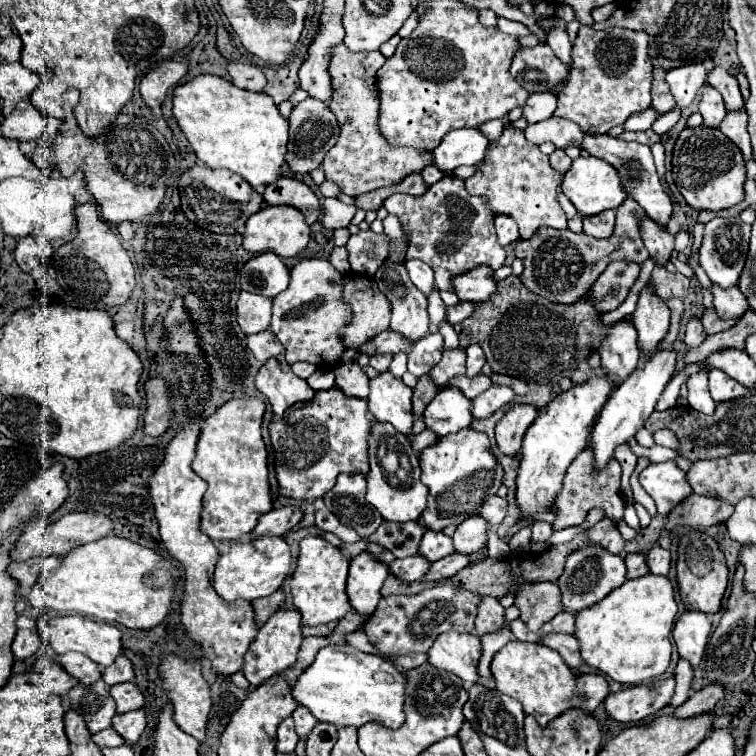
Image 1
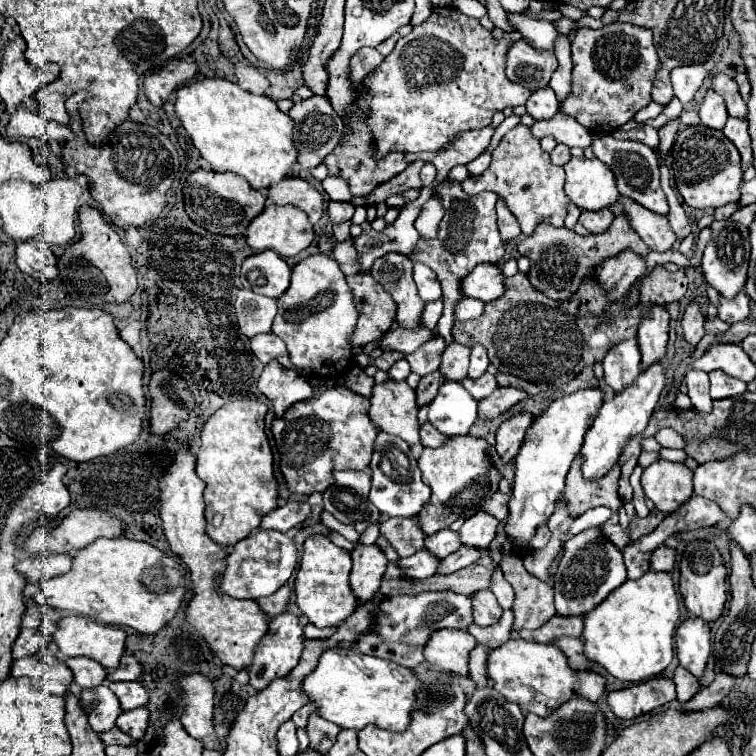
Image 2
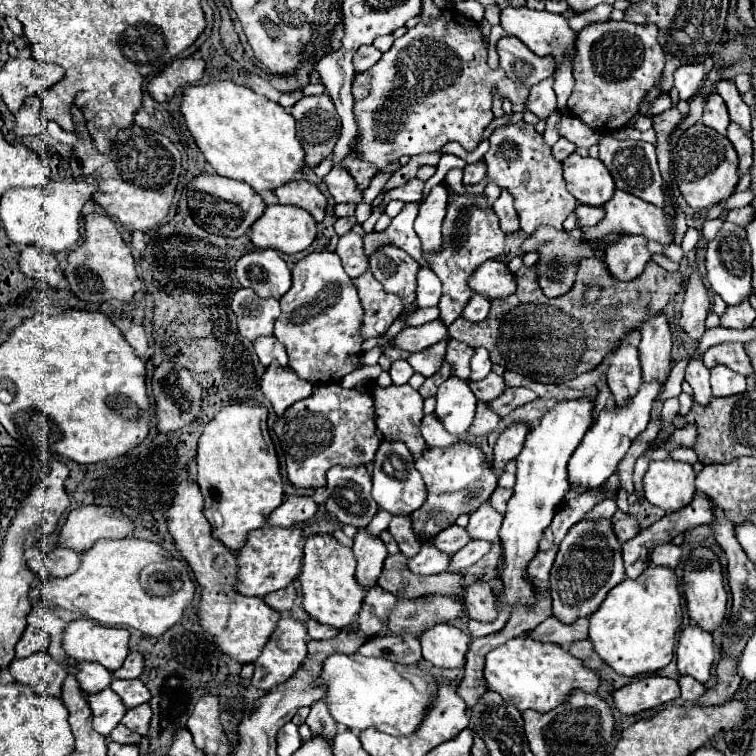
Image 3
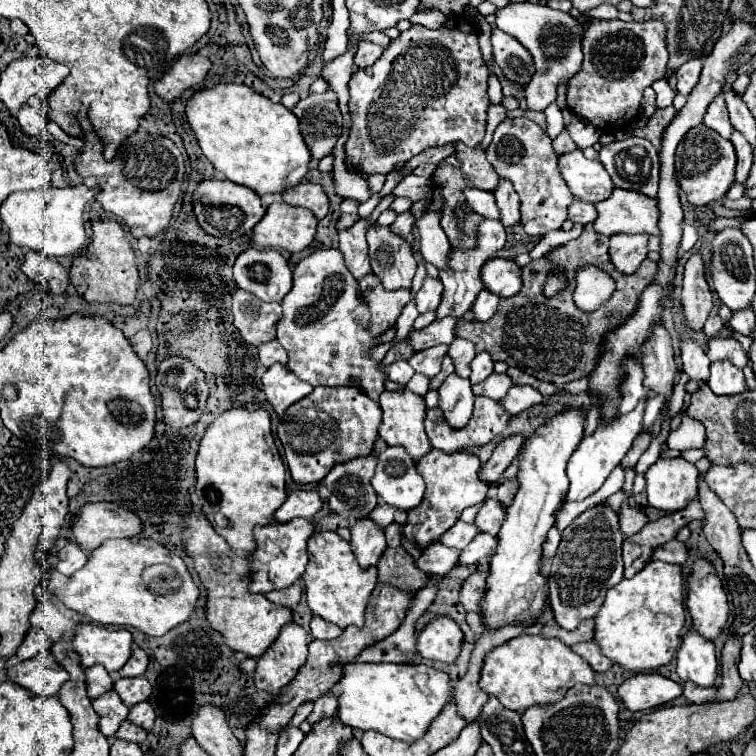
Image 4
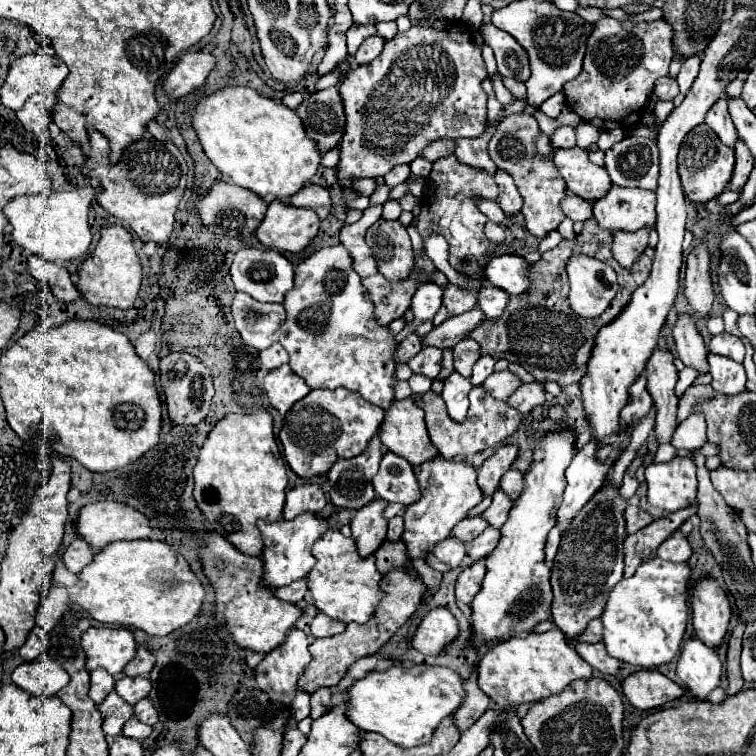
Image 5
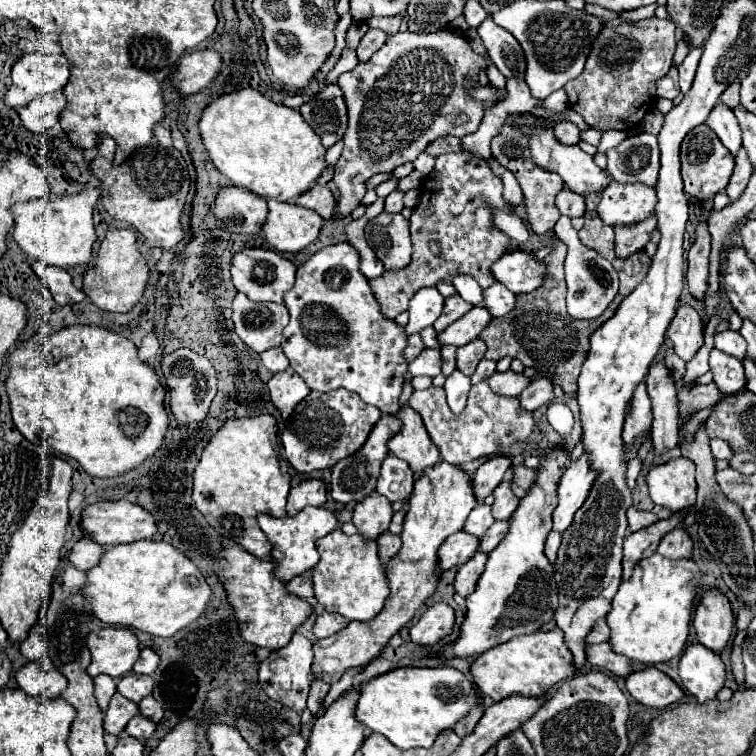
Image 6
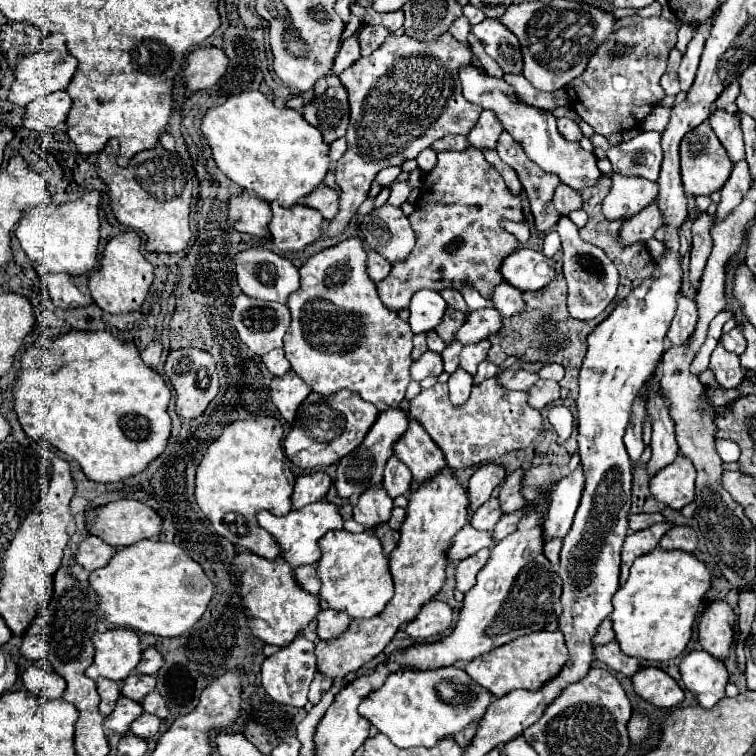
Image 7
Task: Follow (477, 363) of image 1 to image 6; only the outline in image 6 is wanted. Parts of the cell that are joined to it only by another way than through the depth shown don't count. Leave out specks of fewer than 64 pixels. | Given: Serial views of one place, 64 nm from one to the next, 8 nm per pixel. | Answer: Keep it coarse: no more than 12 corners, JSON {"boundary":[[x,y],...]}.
{"boundary":[[482,358],[472,374],[472,384],[490,378],[496,362]]}

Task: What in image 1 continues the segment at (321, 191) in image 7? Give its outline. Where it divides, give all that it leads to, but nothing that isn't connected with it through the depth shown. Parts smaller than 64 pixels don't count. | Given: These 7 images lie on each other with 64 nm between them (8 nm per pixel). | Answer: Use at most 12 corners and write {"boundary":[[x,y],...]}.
{"boundary":[[278,178],[266,204],[298,208],[306,224],[320,218],[316,194],[296,178]]}

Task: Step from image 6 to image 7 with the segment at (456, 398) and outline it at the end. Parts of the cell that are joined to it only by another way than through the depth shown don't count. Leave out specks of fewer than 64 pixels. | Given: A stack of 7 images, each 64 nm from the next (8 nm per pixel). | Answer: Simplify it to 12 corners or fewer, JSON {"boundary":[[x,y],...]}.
{"boundary":[[458,368],[448,378],[450,402],[468,400],[472,376]]}

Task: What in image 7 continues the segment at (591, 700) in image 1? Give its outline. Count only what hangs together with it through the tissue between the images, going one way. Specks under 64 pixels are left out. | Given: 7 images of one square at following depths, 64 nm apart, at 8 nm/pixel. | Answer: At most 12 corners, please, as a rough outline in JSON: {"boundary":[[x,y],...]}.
{"boundary":[[534,632],[466,664],[494,698],[540,690],[568,662],[564,634]]}

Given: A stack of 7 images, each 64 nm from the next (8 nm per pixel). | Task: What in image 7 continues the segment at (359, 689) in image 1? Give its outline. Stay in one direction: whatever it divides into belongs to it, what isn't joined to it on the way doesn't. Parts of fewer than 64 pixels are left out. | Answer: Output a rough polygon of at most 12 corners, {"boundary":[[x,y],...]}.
{"boundary":[[456,666],[402,668],[358,712],[398,748],[432,748],[492,694]]}

